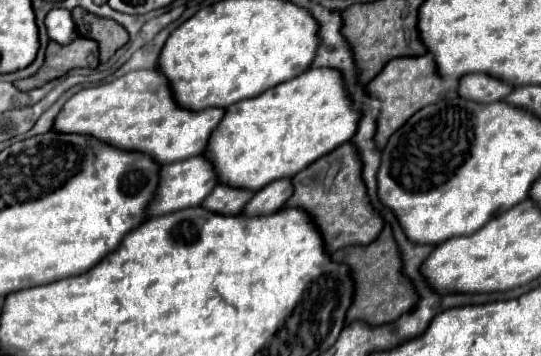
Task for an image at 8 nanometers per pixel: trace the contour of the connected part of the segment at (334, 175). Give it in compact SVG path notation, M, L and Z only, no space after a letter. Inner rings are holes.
M344 143L292 177L294 193L286 201L284 209L300 207L302 211L306 211L312 217L314 225L318 227L324 249L330 255L336 249L346 247L346 245L372 243L384 227L382 217L378 217L374 209L370 207L366 187L360 175L362 175L362 163L360 163L358 151L352 143Z

